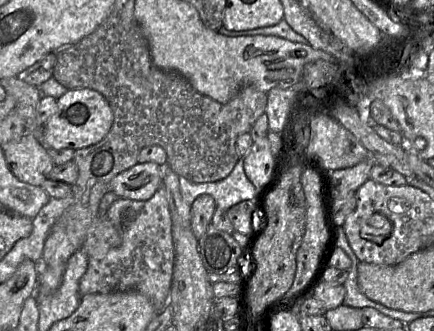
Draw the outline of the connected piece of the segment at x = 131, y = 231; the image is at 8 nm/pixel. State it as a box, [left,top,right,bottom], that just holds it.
[79,185,174,311]

